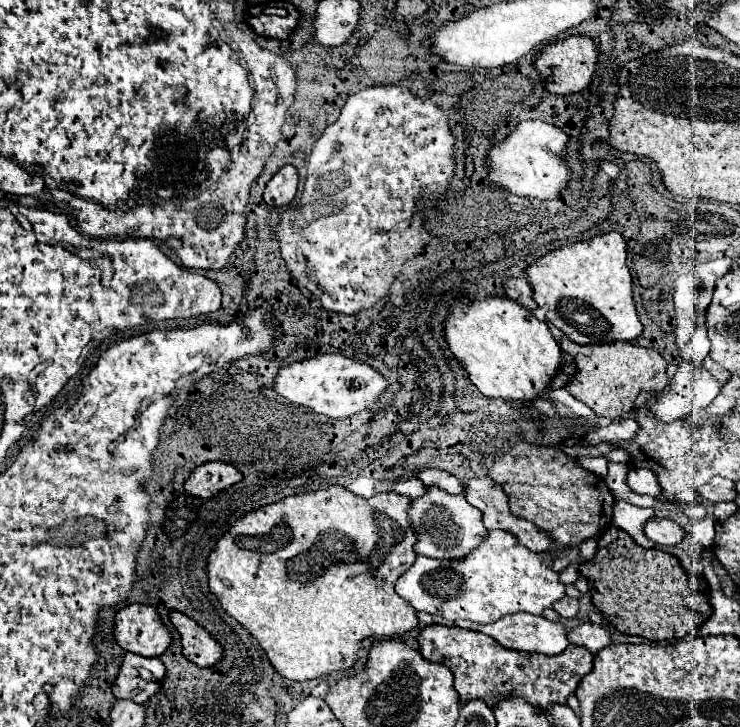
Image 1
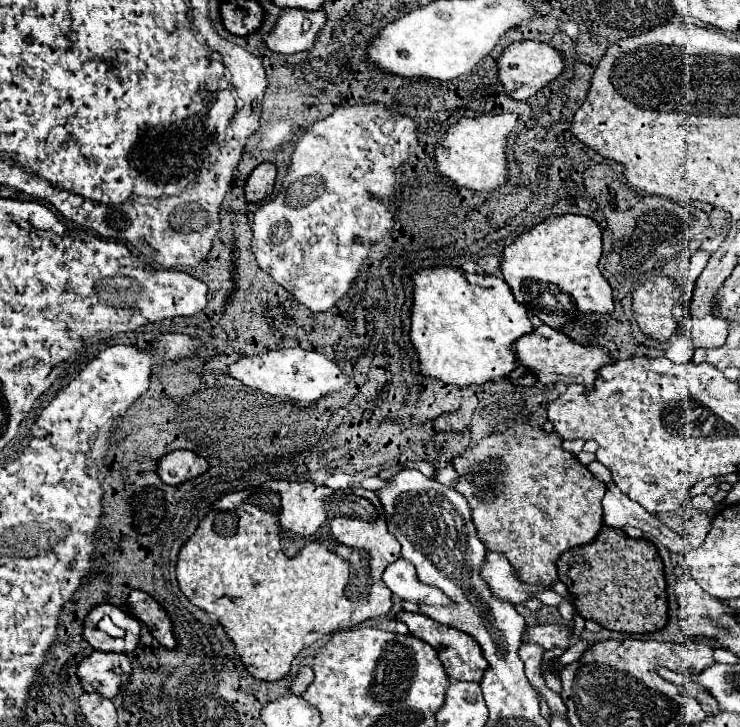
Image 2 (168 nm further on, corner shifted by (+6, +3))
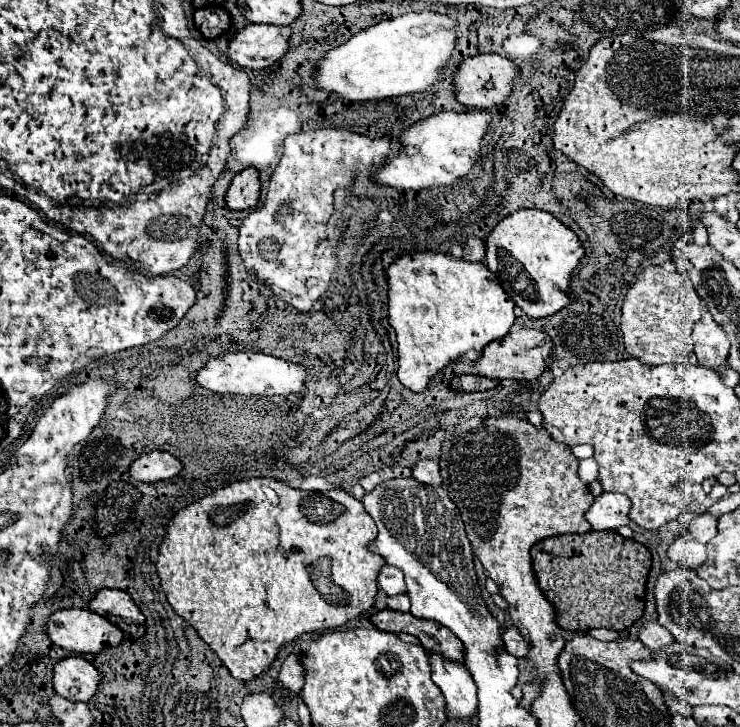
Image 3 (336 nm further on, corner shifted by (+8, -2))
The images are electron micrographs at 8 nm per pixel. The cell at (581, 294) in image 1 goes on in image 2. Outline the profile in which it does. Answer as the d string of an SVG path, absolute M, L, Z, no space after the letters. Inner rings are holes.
M556 215L548 217L538 225L532 225L524 233L520 233L510 245L502 251L504 261L500 263L500 271L504 275L504 281L510 285L514 297L528 309L528 313L534 313L542 323L560 329L564 323L570 321L570 313L612 313L612 289L608 281L602 277L598 269L598 261L602 255L602 231L598 223L594 223L590 217L582 215Z

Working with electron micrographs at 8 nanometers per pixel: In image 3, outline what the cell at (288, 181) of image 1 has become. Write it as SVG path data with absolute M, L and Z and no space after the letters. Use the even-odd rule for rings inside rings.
M246 168L232 178L226 192L226 204L232 210L246 210L256 206L260 200L260 172L256 168Z

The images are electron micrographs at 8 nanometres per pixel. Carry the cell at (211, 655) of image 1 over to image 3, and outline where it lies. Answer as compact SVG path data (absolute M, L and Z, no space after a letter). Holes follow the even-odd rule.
M100 590L90 602L90 610L108 618L134 638L142 638L146 634L146 618L124 590Z

